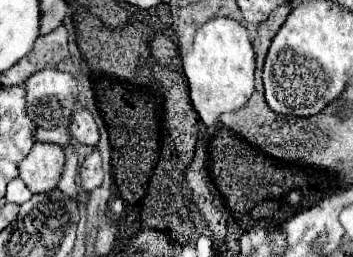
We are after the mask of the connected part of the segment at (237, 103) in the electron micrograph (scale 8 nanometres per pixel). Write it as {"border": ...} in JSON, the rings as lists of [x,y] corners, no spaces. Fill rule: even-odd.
{"border":[[[212,18],[198,28],[192,52],[182,58],[192,104],[208,128],[218,124],[220,114],[240,110],[254,92],[254,50],[248,36],[238,20]]]}

